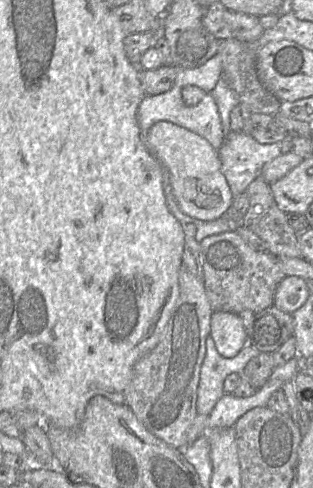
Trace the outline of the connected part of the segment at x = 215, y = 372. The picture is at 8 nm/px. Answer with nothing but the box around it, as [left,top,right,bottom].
[197,335,261,415]

